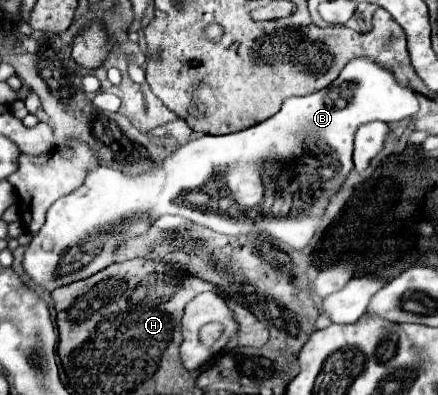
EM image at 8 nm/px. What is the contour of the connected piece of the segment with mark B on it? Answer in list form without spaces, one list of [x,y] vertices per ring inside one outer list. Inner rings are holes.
[[[359,57],[351,59],[331,87],[305,95],[289,97],[281,111],[263,123],[247,127],[239,133],[229,135],[201,135],[171,151],[161,165],[153,169],[129,175],[113,167],[97,167],[91,171],[81,187],[59,199],[49,211],[47,221],[37,235],[33,235],[23,267],[29,277],[47,293],[57,287],[69,285],[79,279],[87,279],[93,273],[105,269],[115,261],[117,247],[127,239],[139,237],[149,231],[151,223],[161,215],[181,215],[193,223],[225,235],[249,235],[263,233],[271,239],[279,239],[293,249],[309,245],[317,233],[331,195],[341,189],[347,175],[353,169],[353,137],[355,131],[369,121],[401,121],[412,118],[419,110],[413,91],[399,85],[395,75],[375,63],[373,59]],[[223,199],[231,199],[235,205],[219,205]]]

